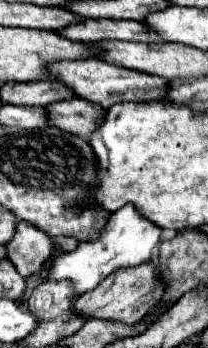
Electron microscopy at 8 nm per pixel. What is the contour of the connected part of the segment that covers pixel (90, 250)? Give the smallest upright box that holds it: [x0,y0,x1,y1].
[48,204,162,298]

